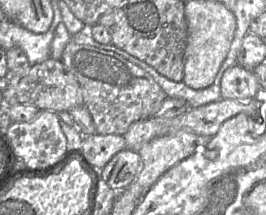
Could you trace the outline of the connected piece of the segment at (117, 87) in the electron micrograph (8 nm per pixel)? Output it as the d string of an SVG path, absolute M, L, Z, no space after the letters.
M72 39L61 61L79 83L83 105L92 116L96 134L123 136L133 123L152 117L167 97L149 73L113 51L78 44Z

